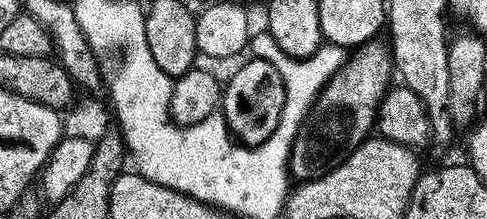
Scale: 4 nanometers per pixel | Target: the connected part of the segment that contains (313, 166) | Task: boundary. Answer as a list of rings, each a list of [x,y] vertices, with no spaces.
[[[375,38],[363,44],[347,59],[346,63],[321,85],[320,91],[306,114],[306,119],[298,125],[298,137],[294,140],[294,149],[290,152],[290,175],[295,181],[315,180],[325,172],[330,172],[340,162],[348,159],[351,152],[357,150],[371,135],[376,124],[378,102],[386,89],[391,87],[394,61],[390,55],[389,43]]]

